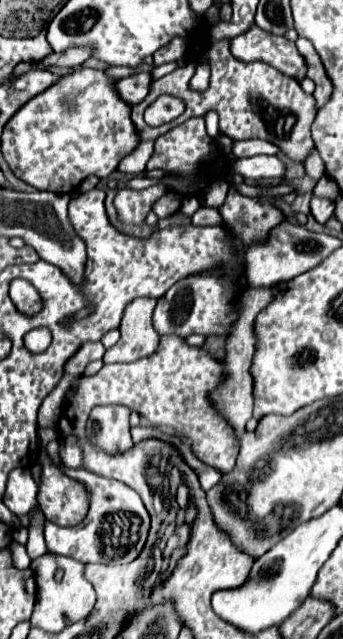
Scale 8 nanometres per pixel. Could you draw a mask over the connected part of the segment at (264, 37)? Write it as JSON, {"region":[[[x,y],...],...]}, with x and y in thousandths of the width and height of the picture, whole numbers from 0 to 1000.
{"region":[[[749,39],[673,61],[673,83],[697,95],[773,95],[860,127],[883,127],[895,121],[895,99],[860,67],[837,58],[767,49]]]}

